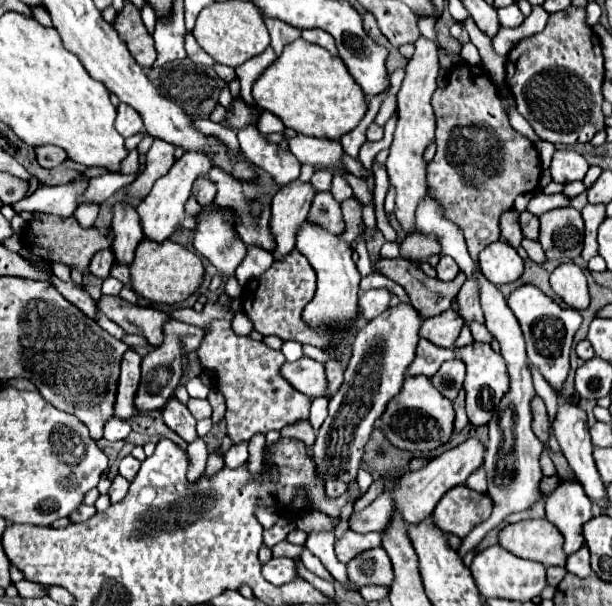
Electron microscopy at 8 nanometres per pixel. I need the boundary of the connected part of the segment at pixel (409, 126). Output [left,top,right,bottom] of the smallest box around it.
[386,37,440,235]

